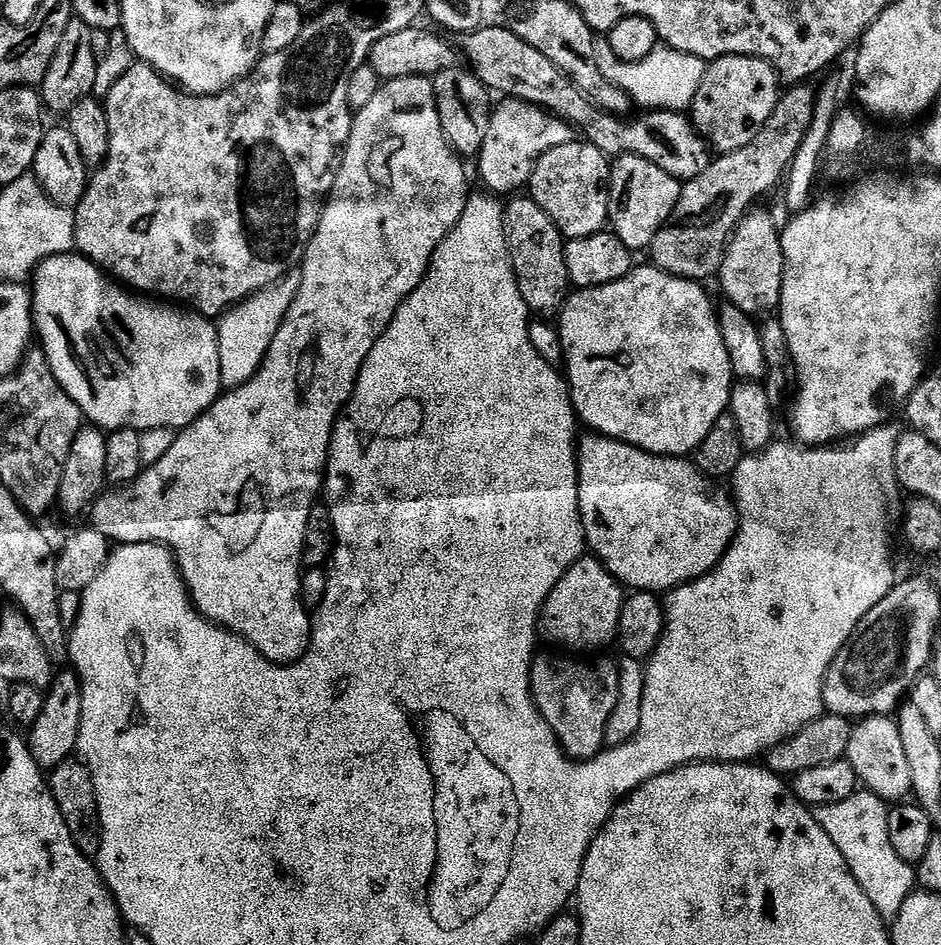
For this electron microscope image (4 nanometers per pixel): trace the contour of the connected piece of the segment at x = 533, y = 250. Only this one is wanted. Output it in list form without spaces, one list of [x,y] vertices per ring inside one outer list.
[[[520,194],[507,201],[504,210],[504,228],[508,231],[508,253],[512,256],[518,290],[522,290],[522,298],[526,302],[529,313],[536,318],[559,317],[560,311],[564,309],[564,303],[568,301],[570,295],[570,281],[564,253],[566,237],[558,230],[558,226],[550,218],[550,214],[546,214],[546,210],[542,210],[542,206],[538,206],[538,202],[534,202],[531,195],[528,194]]]

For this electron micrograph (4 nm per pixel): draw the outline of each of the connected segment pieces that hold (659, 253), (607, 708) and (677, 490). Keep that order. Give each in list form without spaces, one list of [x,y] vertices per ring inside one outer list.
[[[801,82],[785,87],[780,93],[780,101],[776,104],[774,114],[770,114],[770,122],[762,126],[758,138],[750,142],[750,146],[742,146],[742,150],[725,152],[717,155],[698,174],[698,178],[687,181],[680,189],[680,197],[670,214],[670,218],[658,230],[654,238],[650,255],[651,263],[661,268],[666,274],[677,276],[683,280],[695,280],[705,282],[717,275],[728,252],[728,243],[736,232],[736,227],[742,222],[747,212],[752,211],[761,203],[763,196],[768,196],[776,187],[778,189],[785,183],[791,164],[799,152],[799,147],[806,138],[808,132],[812,131],[812,123],[815,120],[815,104],[817,89],[808,82]]]
[[[572,654],[537,655],[532,661],[532,701],[554,730],[561,748],[571,760],[593,760],[606,745],[606,722],[618,706],[620,665],[608,654],[577,658]]]
[[[588,434],[588,437],[581,439],[578,444],[578,463],[580,465],[580,485],[578,486],[578,502],[580,513],[584,523],[584,539],[591,555],[610,570],[610,574],[620,581],[621,585],[632,590],[643,590],[657,594],[667,594],[672,589],[688,584],[692,580],[702,578],[707,572],[713,572],[728,552],[736,532],[740,529],[740,516],[736,512],[736,501],[727,491],[724,492],[719,483],[709,480],[696,469],[695,463],[688,458],[677,458],[674,456],[656,456],[653,452],[647,452],[641,448],[630,446],[621,440],[615,440],[609,436],[599,434]]]

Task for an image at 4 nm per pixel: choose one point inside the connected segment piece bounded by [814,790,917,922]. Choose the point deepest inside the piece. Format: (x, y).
(860, 828)

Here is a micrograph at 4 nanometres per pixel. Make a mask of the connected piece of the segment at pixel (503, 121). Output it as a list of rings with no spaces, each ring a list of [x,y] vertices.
[[[501,99],[493,107],[490,130],[486,130],[486,142],[482,142],[480,147],[480,180],[485,184],[481,185],[500,198],[519,193],[523,189],[520,187],[531,181],[534,166],[542,154],[573,143],[577,136],[577,129],[545,108],[521,100]]]

